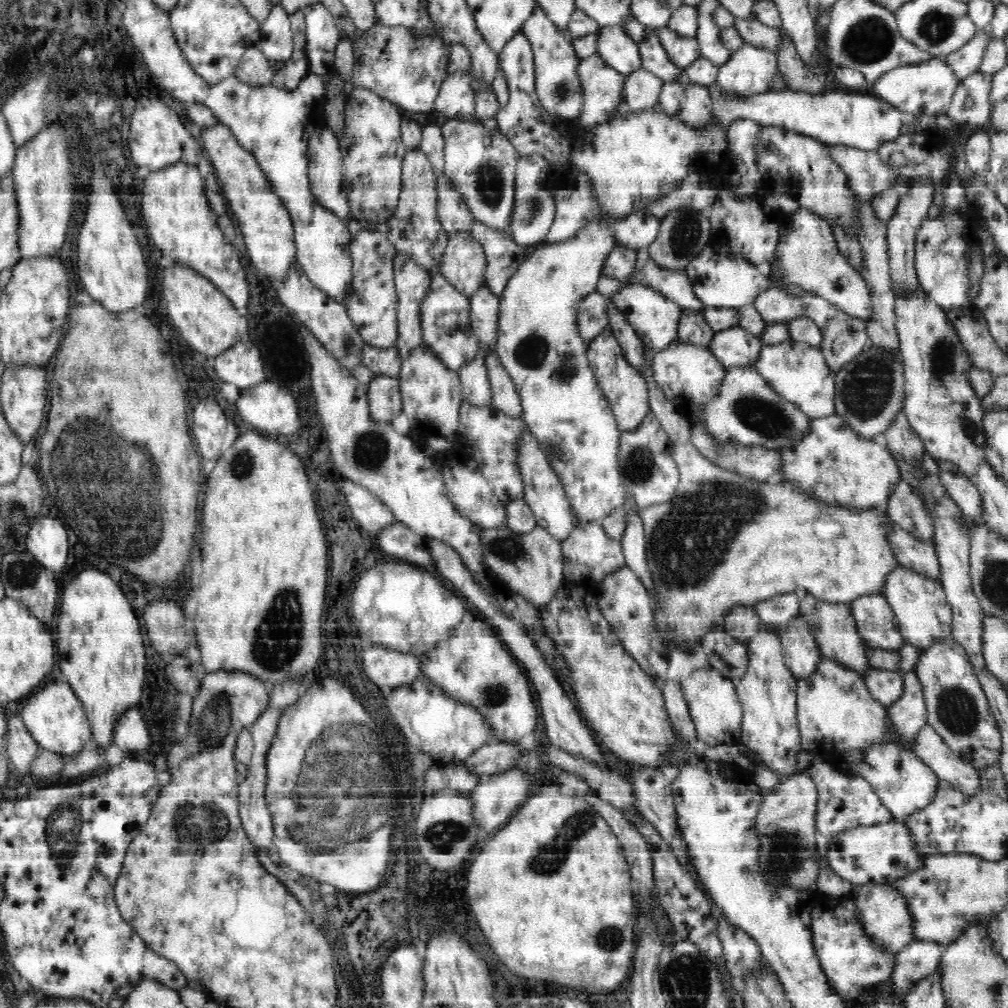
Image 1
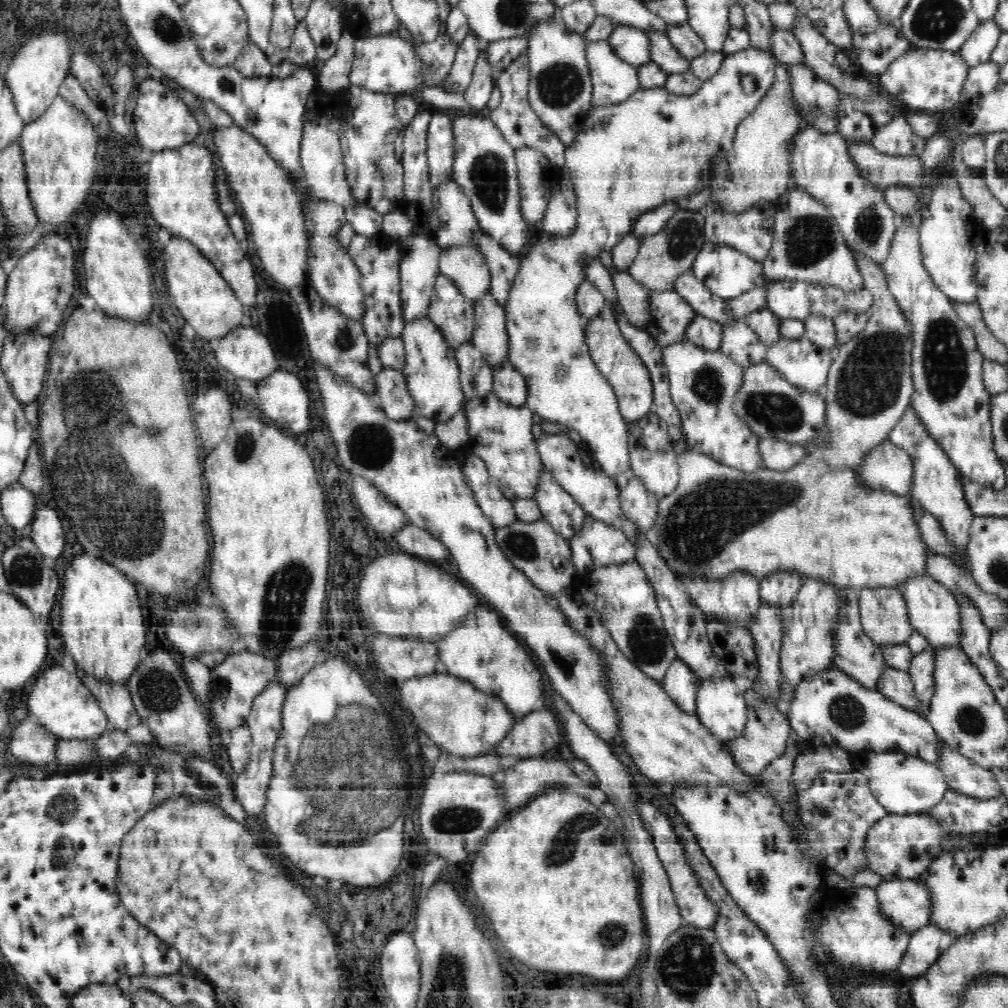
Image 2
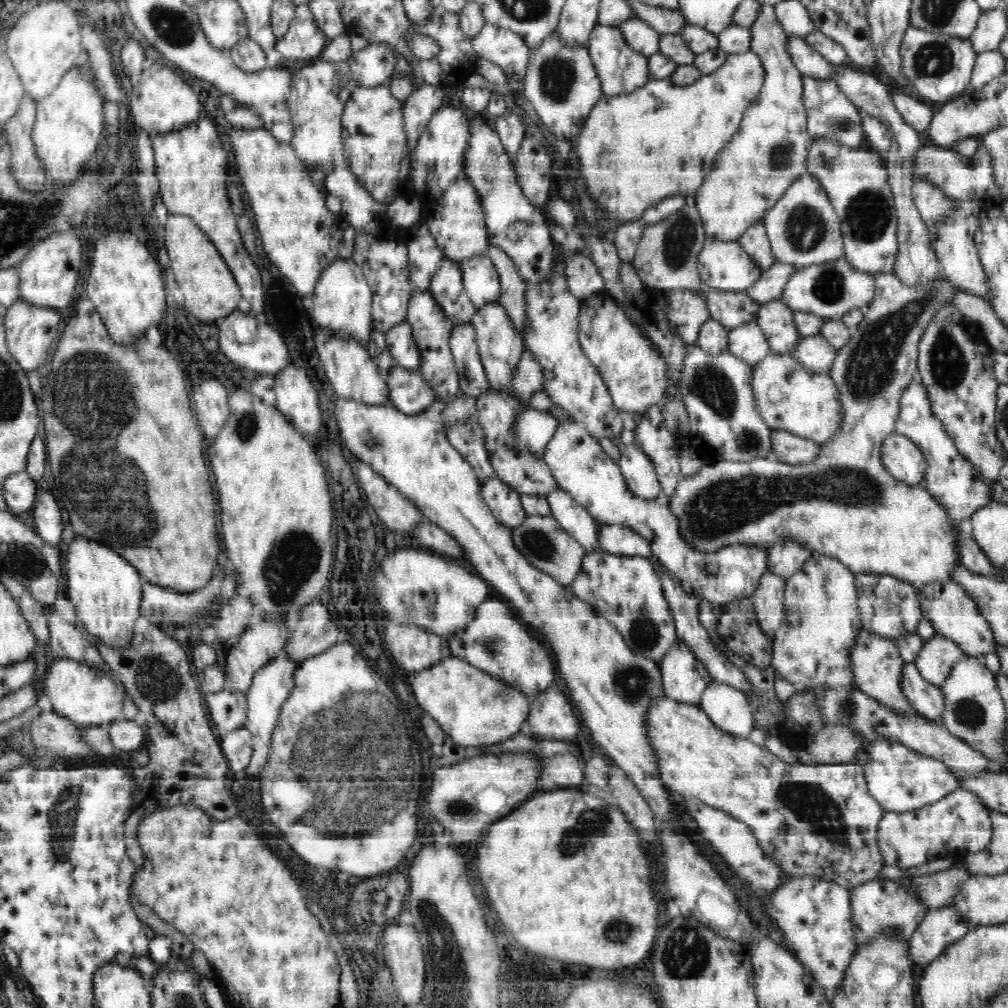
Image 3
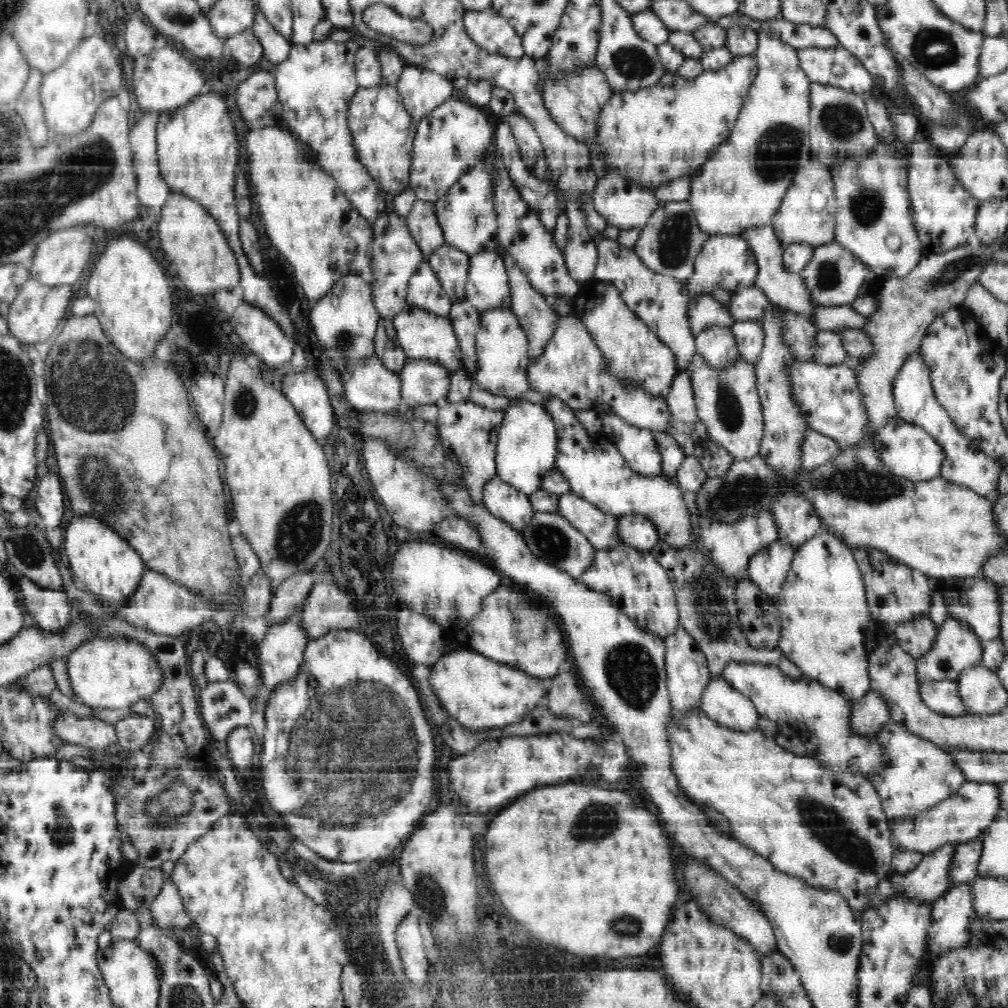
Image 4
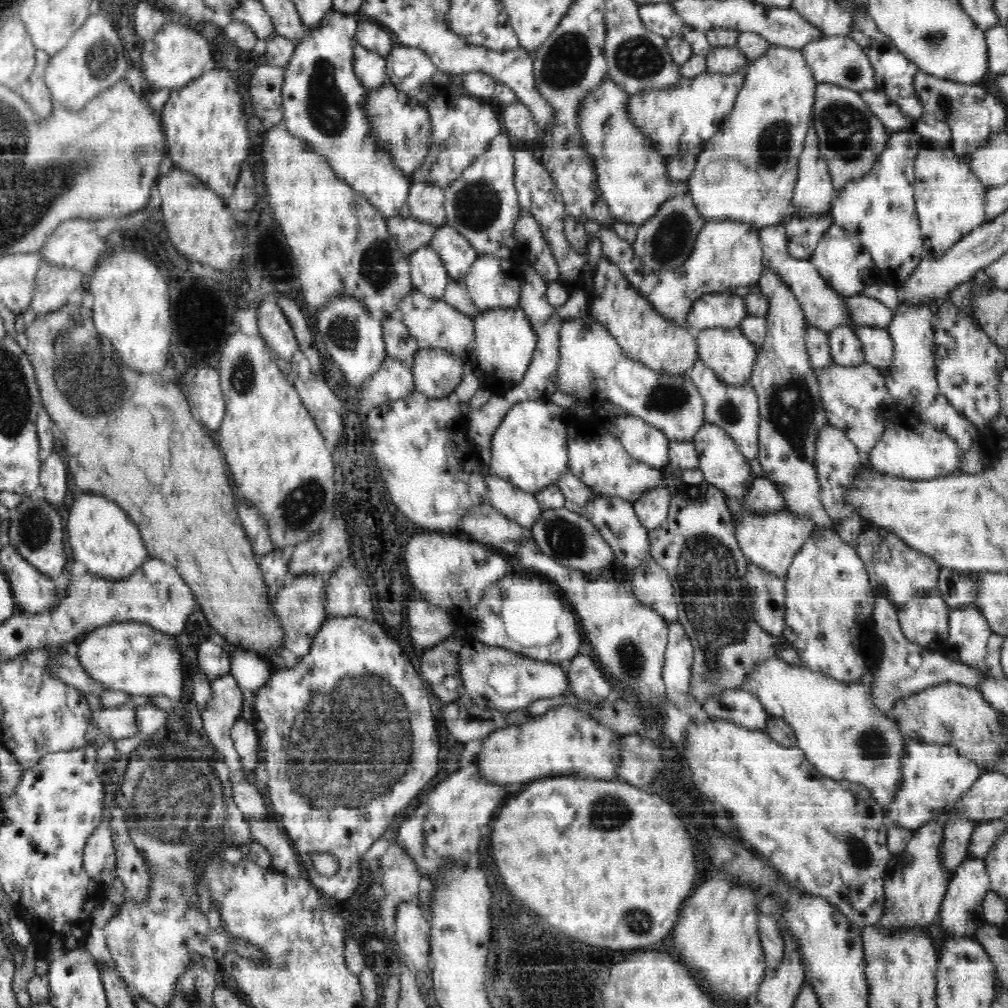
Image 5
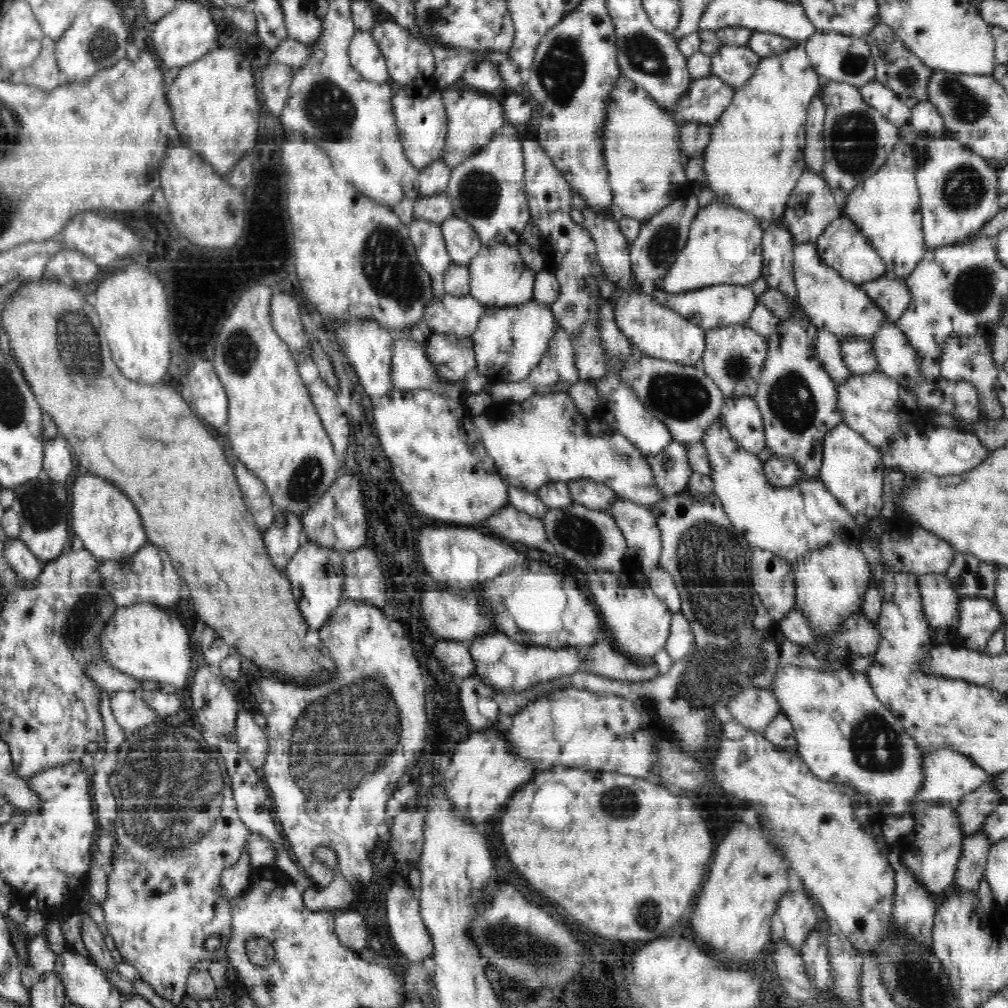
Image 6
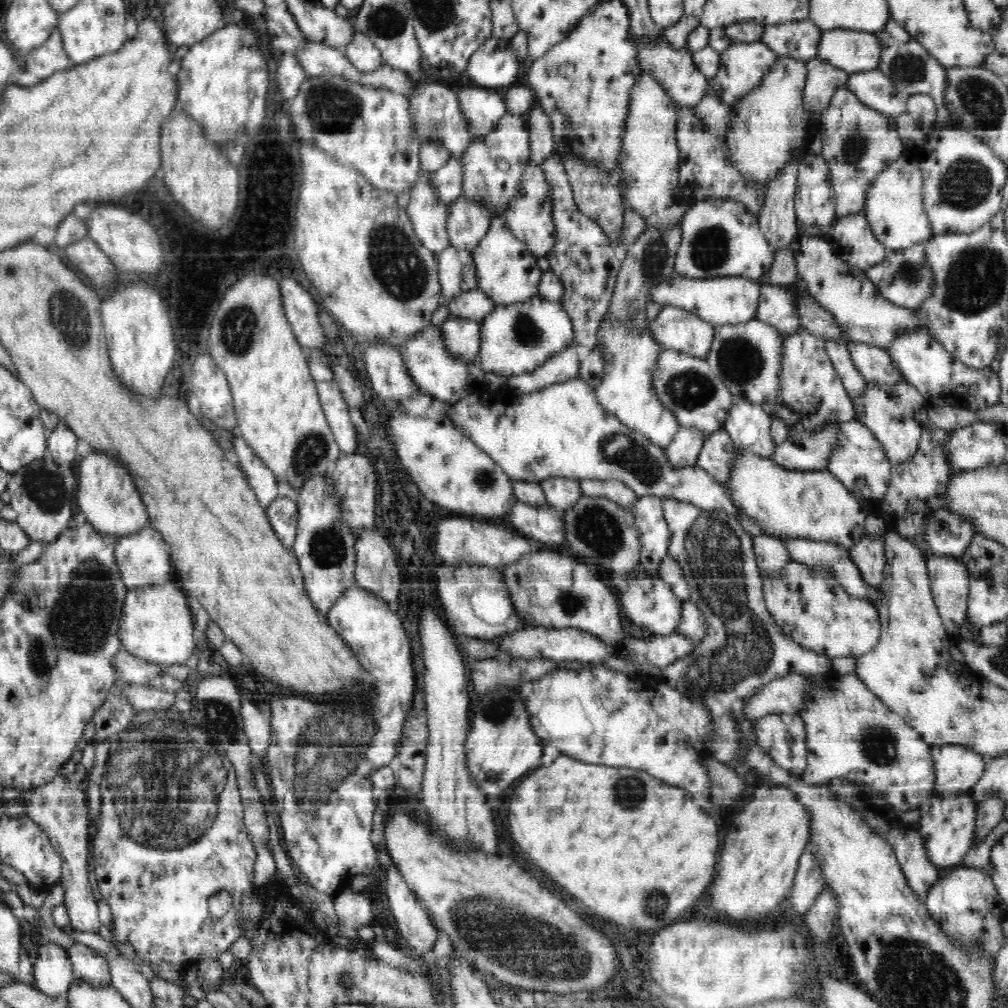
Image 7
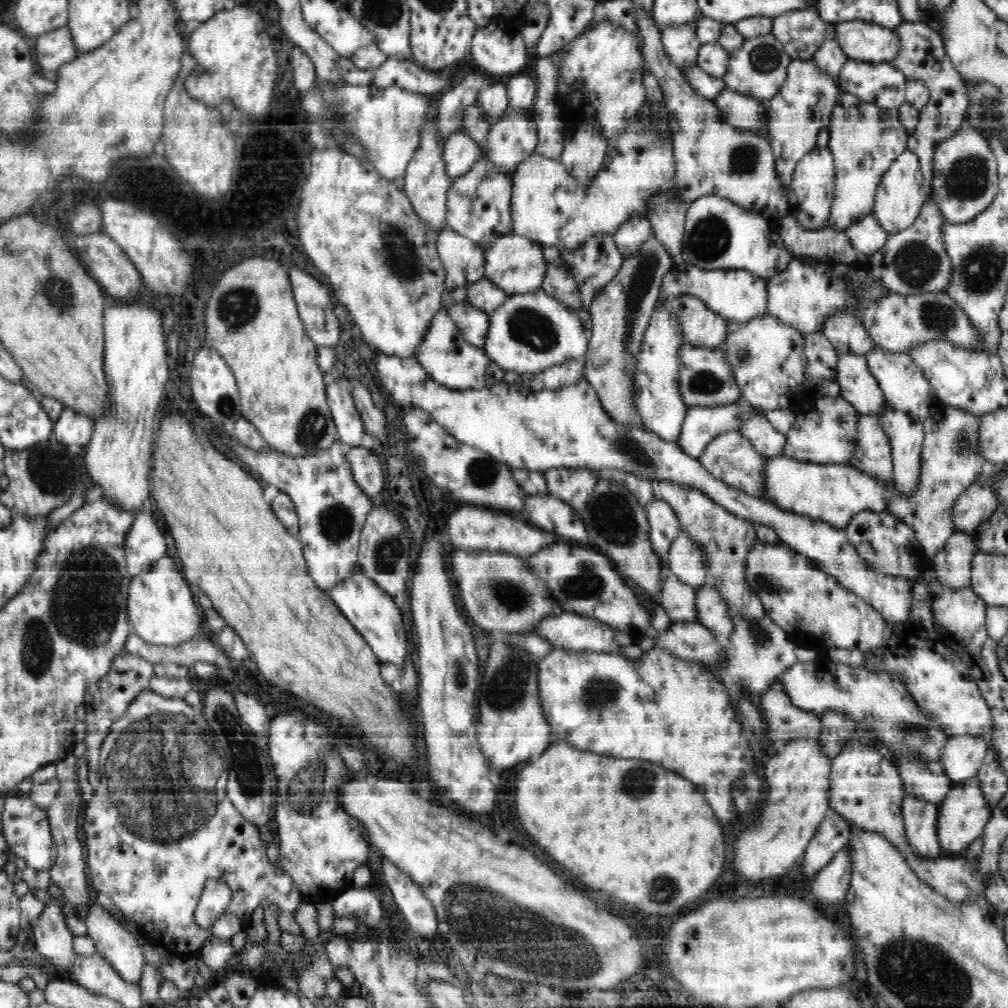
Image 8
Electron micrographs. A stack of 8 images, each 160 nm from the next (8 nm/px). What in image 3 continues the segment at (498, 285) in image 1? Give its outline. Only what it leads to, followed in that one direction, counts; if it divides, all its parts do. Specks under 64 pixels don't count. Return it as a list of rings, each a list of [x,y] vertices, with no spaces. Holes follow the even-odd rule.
[[[490,244],[486,255],[492,259],[497,276],[500,277],[497,303],[507,311],[514,326],[519,330],[525,322],[527,281],[519,275],[519,271],[508,253],[499,246]]]

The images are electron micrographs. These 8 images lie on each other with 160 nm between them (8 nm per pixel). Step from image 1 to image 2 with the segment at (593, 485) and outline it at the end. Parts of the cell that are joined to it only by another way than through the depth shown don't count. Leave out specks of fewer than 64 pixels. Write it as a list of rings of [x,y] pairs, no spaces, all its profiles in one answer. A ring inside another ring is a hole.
[[[749,47],[726,55],[720,70],[704,81],[700,90],[692,96],[677,96],[664,87],[639,89],[619,105],[591,109],[582,132],[565,150],[564,176],[573,184],[577,198],[576,228],[567,237],[556,236],[554,240],[538,241],[519,255],[520,270],[504,308],[508,363],[524,376],[528,387],[525,408],[538,412],[544,420],[576,430],[596,454],[594,460],[600,462],[599,468],[607,480],[614,478],[618,472],[629,473],[629,423],[621,416],[614,389],[597,369],[586,344],[585,321],[576,303],[578,288],[586,281],[583,262],[586,255],[596,257],[599,252],[610,252],[620,238],[632,231],[642,213],[666,201],[701,192],[709,184],[712,166],[724,162],[729,156],[741,120],[760,104],[777,81],[778,68],[779,63],[771,53]]]

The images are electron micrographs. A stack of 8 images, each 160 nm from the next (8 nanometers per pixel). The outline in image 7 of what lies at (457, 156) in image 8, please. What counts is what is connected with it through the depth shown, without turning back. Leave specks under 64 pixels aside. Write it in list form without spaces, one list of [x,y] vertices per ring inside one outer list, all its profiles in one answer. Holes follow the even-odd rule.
[[[451,157],[430,178],[430,187],[436,189],[438,200],[448,206],[461,196],[462,158]]]

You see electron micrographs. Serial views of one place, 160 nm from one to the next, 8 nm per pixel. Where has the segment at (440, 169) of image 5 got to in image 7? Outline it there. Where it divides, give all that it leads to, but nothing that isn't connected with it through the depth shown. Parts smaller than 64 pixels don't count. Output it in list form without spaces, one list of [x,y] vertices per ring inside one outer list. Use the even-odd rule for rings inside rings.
[[[464,87],[458,92],[457,100],[474,140],[490,133],[507,113],[504,98],[488,88]]]

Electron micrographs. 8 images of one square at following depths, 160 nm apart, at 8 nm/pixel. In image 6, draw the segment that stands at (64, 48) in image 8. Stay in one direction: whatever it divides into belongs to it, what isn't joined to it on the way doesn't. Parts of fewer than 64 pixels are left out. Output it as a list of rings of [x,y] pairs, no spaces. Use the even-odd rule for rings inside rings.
[[[44,38],[41,43],[41,52],[38,58],[21,70],[19,79],[30,86],[36,86],[40,90],[52,90],[66,82],[56,66],[56,44],[52,38]],[[26,78],[26,80],[22,80]]]

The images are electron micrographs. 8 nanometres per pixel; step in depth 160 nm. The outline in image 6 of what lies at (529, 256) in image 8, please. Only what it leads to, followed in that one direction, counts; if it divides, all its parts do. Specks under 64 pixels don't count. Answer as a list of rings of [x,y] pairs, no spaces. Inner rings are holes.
[[[511,237],[504,244],[484,247],[467,264],[470,273],[470,295],[488,308],[512,307],[533,301],[533,286],[537,273],[532,271],[516,247],[517,240]]]

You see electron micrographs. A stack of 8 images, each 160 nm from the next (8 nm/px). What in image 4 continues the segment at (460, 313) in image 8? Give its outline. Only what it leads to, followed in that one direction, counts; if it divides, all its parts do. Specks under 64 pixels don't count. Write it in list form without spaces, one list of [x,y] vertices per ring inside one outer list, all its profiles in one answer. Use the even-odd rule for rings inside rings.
[[[430,359],[406,360],[399,373],[403,406],[419,408],[434,405],[448,394],[452,372]]]

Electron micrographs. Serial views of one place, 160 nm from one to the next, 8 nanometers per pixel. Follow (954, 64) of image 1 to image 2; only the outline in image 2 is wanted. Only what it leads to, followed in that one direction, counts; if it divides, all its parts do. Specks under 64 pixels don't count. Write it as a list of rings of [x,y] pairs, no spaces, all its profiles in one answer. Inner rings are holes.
[[[993,19],[982,21],[959,51],[961,58],[971,68],[989,62],[1002,34],[1003,31]]]

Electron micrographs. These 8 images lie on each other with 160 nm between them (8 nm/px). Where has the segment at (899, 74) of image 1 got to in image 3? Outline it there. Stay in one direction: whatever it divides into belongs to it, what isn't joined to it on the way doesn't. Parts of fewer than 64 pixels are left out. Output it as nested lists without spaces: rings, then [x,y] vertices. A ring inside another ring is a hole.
[[[913,25],[908,26],[900,48],[902,74],[906,80],[912,80],[914,90],[920,92],[922,98],[932,102],[954,100],[960,92],[967,92],[971,82],[973,67],[977,54],[973,50],[971,38],[953,39],[942,33],[917,31]]]

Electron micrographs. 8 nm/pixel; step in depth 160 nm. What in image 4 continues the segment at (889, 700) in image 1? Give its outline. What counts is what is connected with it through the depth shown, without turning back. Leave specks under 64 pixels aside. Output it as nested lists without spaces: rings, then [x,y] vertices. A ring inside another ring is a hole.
[[[927,681],[919,689],[921,700],[929,709],[949,717],[967,716],[957,696],[956,681]]]

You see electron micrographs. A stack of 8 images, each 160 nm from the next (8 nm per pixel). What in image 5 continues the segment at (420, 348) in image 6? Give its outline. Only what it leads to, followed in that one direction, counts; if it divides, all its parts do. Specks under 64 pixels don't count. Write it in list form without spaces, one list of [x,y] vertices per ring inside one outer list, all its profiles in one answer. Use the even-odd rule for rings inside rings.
[[[386,357],[380,370],[376,370],[370,380],[359,390],[361,398],[369,398],[372,407],[398,401],[413,390],[412,369],[404,361]]]

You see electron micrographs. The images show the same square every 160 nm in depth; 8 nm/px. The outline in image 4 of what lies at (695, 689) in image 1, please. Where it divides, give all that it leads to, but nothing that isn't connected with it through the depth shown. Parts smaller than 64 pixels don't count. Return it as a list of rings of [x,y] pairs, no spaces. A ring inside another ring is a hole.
[[[723,678],[710,680],[704,689],[700,710],[714,722],[734,731],[758,729],[758,714],[753,702]]]

